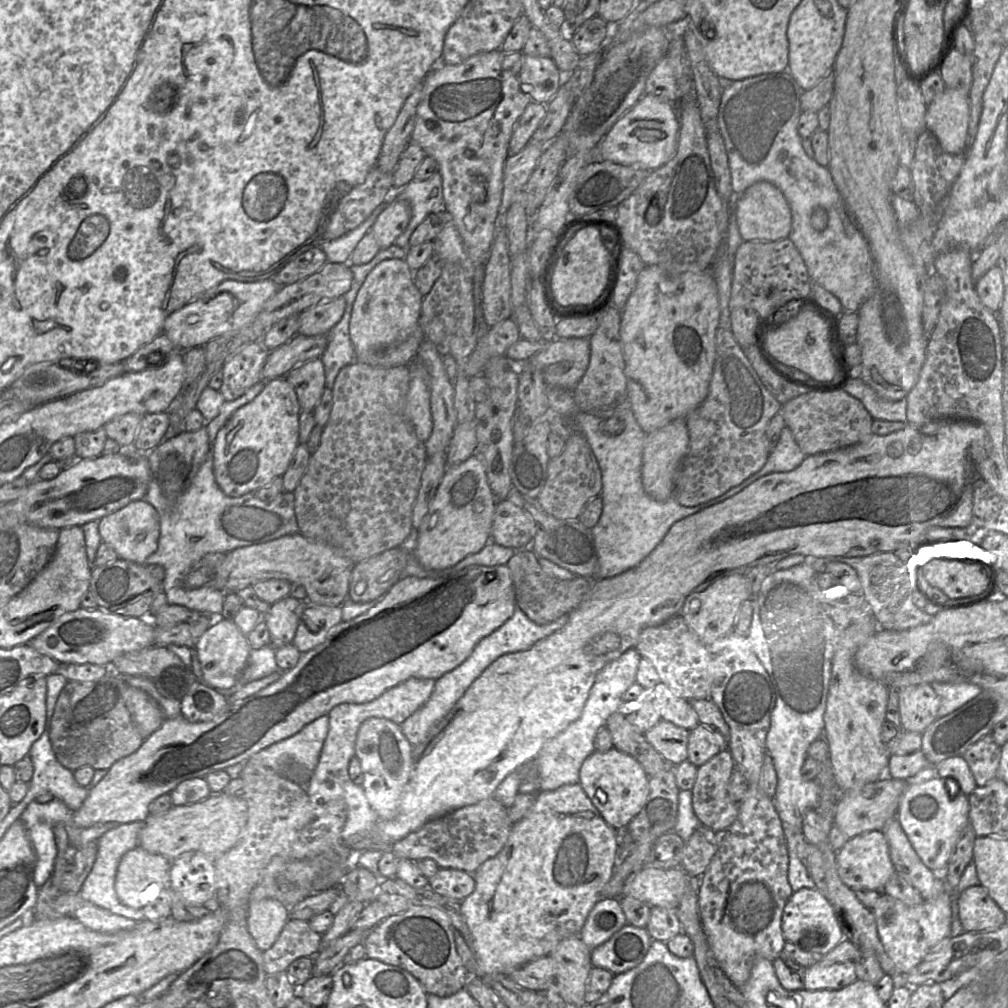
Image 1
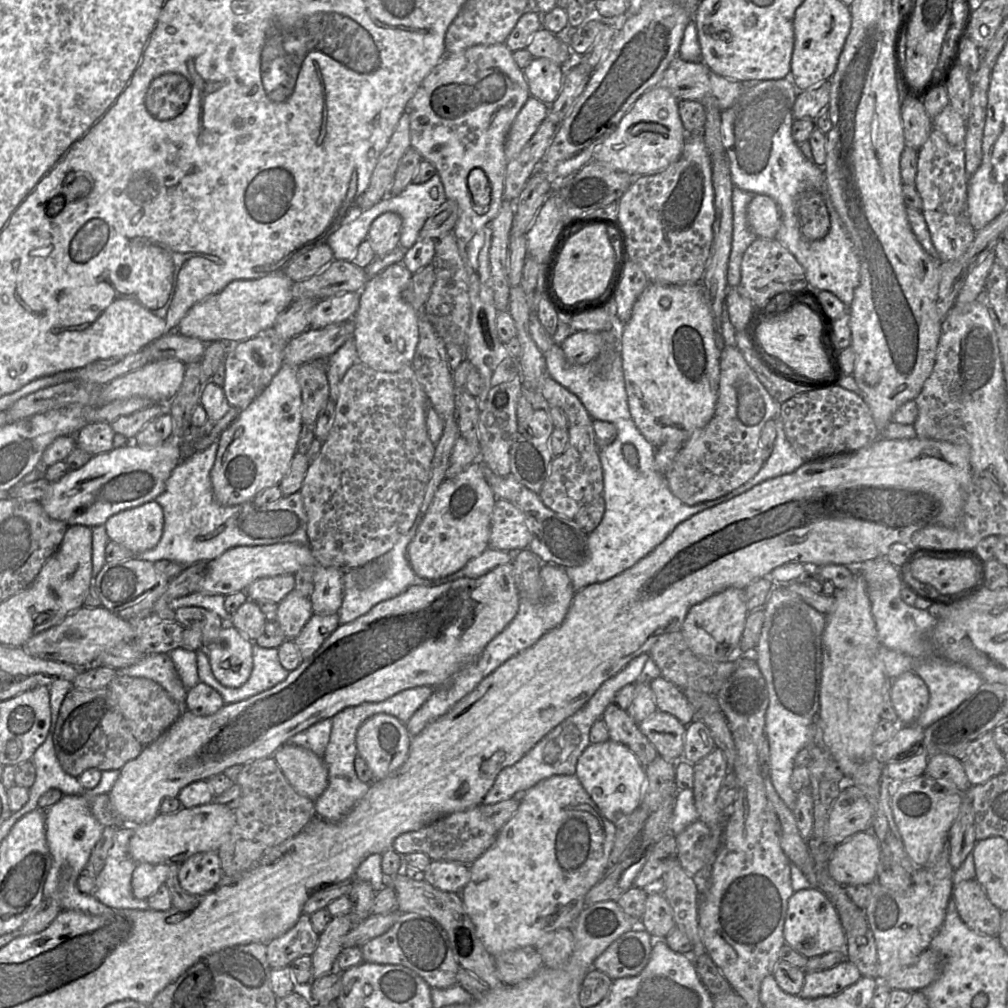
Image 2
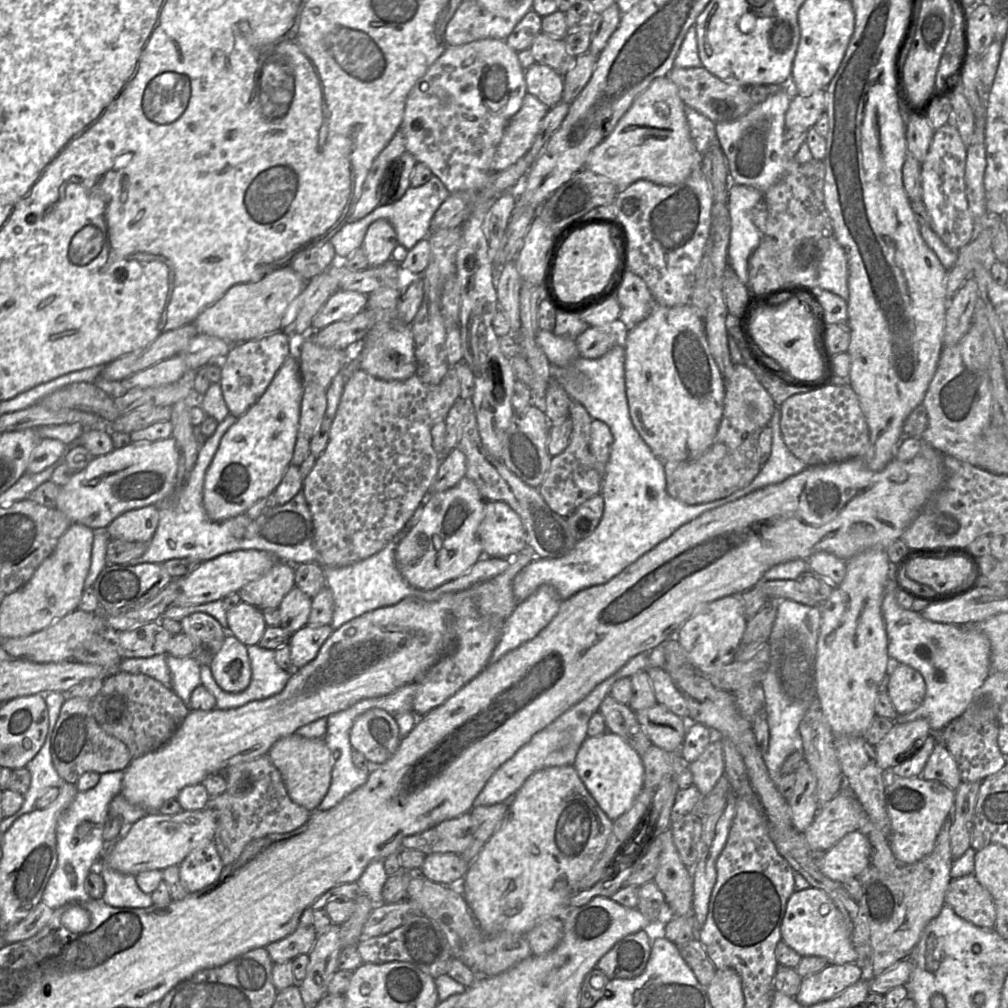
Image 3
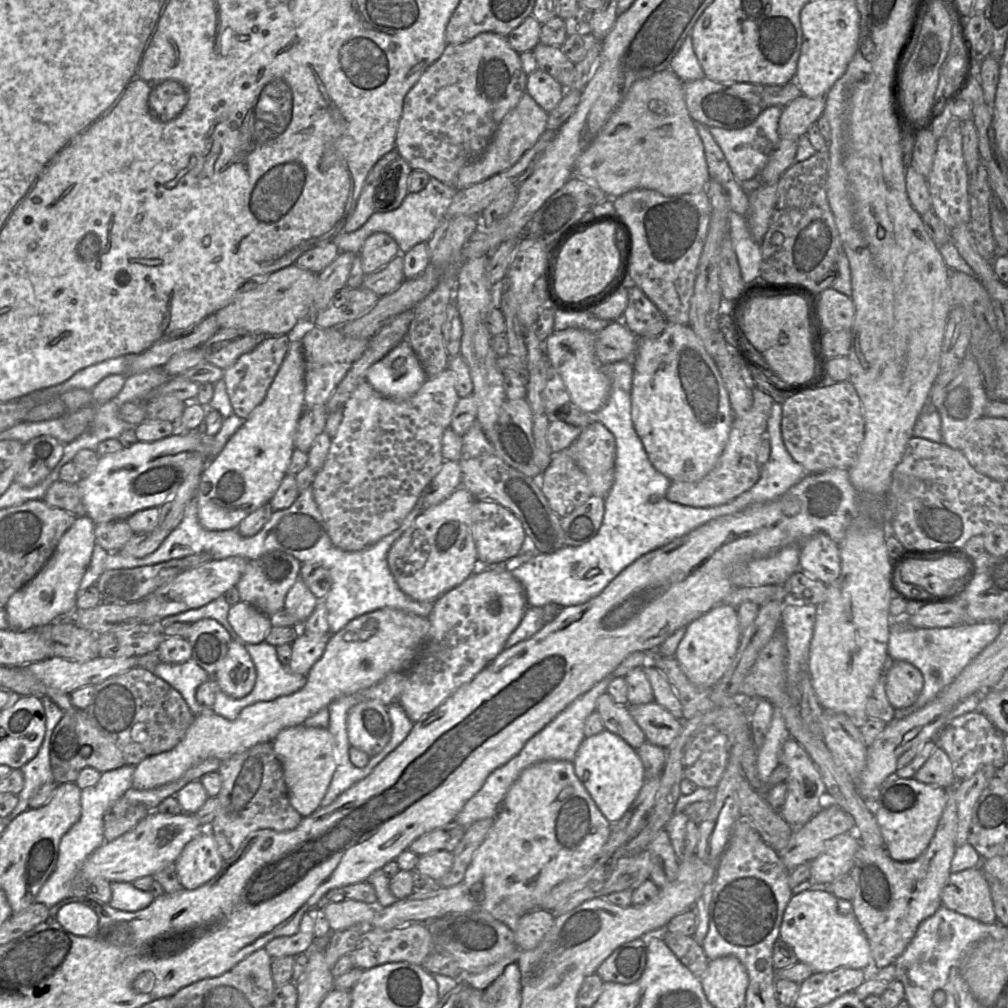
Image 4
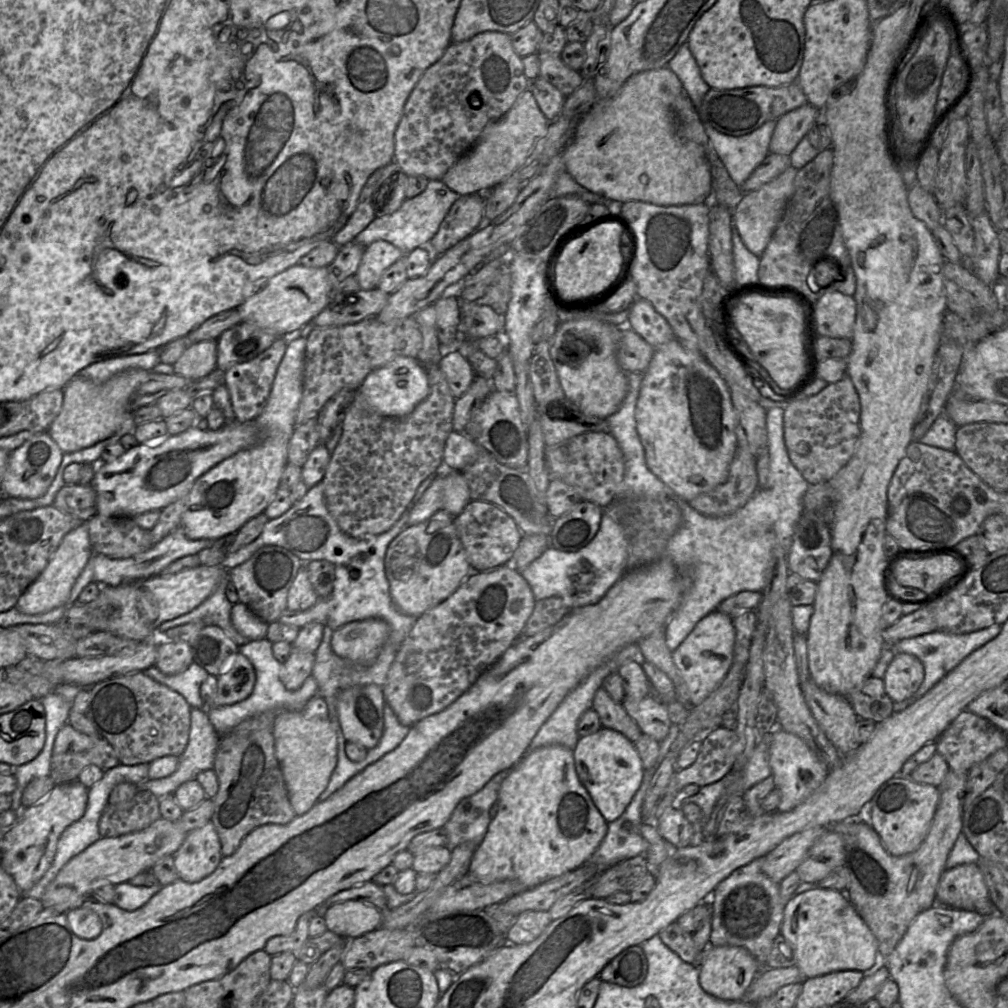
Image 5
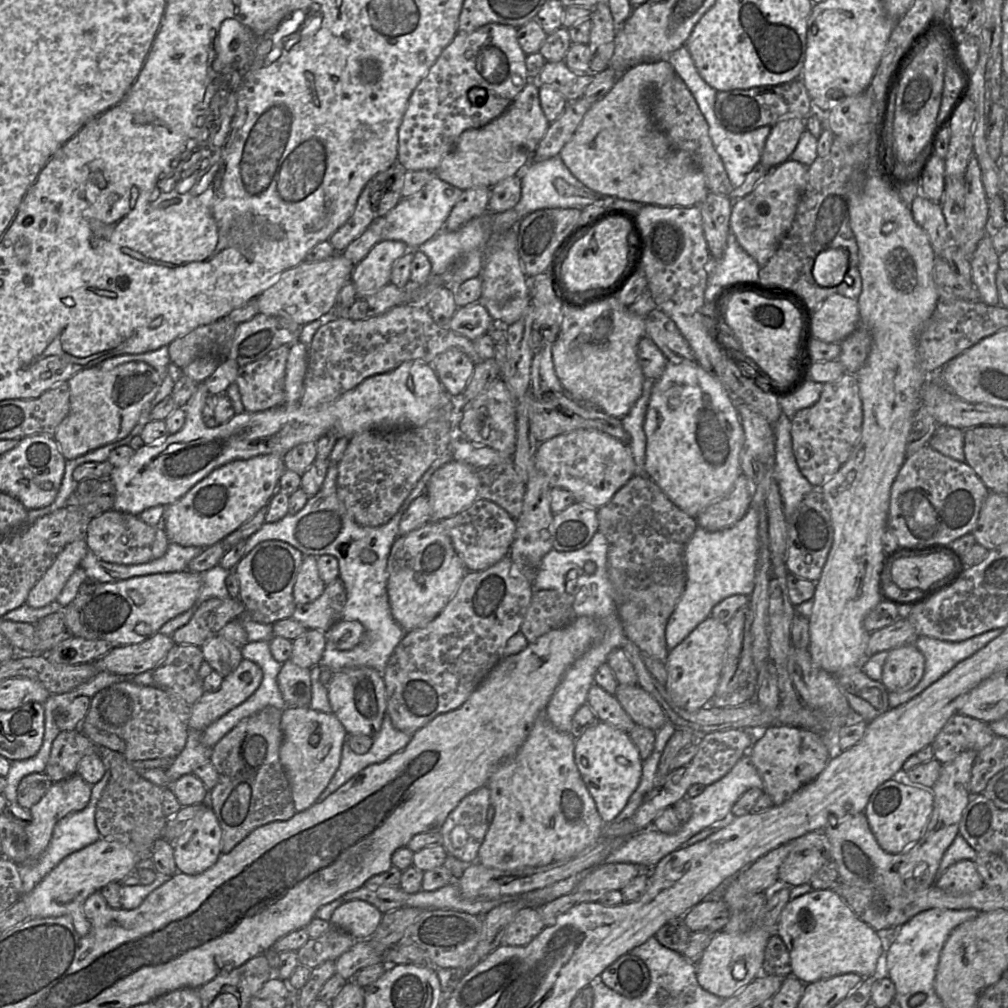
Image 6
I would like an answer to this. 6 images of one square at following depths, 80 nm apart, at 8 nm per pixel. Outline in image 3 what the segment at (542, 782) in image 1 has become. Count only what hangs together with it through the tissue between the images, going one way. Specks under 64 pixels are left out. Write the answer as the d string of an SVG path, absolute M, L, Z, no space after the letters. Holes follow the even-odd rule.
M659 645L649 653L641 653L633 657L618 672L599 684L584 699L571 707L544 730L533 736L511 759L496 770L474 800L473 808L509 801L524 782L537 771L550 767L573 766L576 755L587 738L588 722L593 714L599 712L600 705L603 699L609 695L612 686L623 678L630 679L635 673L646 671L646 667L664 668L663 646Z

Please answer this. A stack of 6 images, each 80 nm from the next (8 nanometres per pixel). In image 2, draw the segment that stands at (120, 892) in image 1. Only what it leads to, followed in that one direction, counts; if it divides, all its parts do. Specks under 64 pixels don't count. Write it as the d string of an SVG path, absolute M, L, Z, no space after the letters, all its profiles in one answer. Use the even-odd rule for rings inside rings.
M137 863L131 879L133 896L141 900L148 899L166 883L169 869L168 864Z

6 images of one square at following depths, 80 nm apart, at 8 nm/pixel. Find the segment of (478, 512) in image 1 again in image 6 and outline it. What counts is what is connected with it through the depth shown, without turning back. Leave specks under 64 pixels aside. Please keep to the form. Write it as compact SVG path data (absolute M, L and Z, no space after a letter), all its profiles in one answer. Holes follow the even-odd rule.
M429 521L395 539L388 557L387 572L392 616L408 633L425 627L442 612L456 593L467 569L440 523Z

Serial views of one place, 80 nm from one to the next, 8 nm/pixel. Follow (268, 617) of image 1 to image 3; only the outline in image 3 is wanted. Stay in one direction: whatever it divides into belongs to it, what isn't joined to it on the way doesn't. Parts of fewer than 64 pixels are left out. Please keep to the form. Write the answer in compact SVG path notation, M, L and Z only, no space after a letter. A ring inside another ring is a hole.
M294 586L279 606L281 627L295 633L308 624L312 609L312 598Z

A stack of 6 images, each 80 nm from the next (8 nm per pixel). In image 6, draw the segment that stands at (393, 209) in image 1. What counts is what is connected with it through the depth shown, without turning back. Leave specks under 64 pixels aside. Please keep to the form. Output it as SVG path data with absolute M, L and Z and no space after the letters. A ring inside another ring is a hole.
M396 240L375 244L352 272L351 281L357 297L372 295L388 285L394 263L409 250L405 243Z

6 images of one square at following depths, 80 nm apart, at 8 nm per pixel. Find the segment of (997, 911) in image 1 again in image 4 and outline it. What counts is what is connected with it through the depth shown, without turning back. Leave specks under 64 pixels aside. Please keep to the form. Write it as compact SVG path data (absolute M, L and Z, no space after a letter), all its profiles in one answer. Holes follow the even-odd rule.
M980 867L950 873L941 892L941 904L984 924L996 921L989 886Z

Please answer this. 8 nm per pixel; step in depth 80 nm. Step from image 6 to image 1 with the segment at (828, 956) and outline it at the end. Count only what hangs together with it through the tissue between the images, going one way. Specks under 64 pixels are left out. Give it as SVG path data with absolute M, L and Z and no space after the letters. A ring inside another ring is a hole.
M801 888L791 894L783 909L781 929L787 942L814 957L822 957L844 939L834 909L815 888Z

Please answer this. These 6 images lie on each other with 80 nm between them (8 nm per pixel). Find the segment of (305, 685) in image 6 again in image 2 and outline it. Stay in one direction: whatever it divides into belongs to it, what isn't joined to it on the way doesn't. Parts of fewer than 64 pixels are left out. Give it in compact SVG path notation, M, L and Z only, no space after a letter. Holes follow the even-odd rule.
M313 613L301 632L293 640L301 653L302 659L312 656L339 625L337 613L331 615Z

